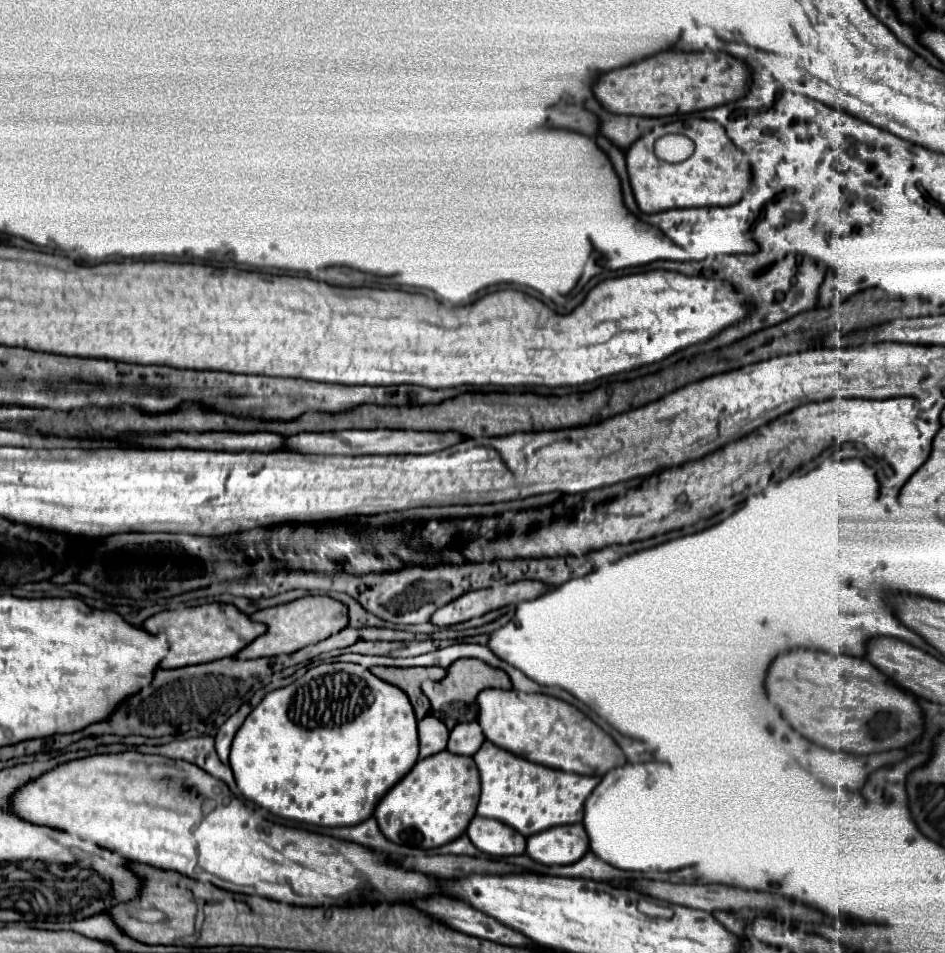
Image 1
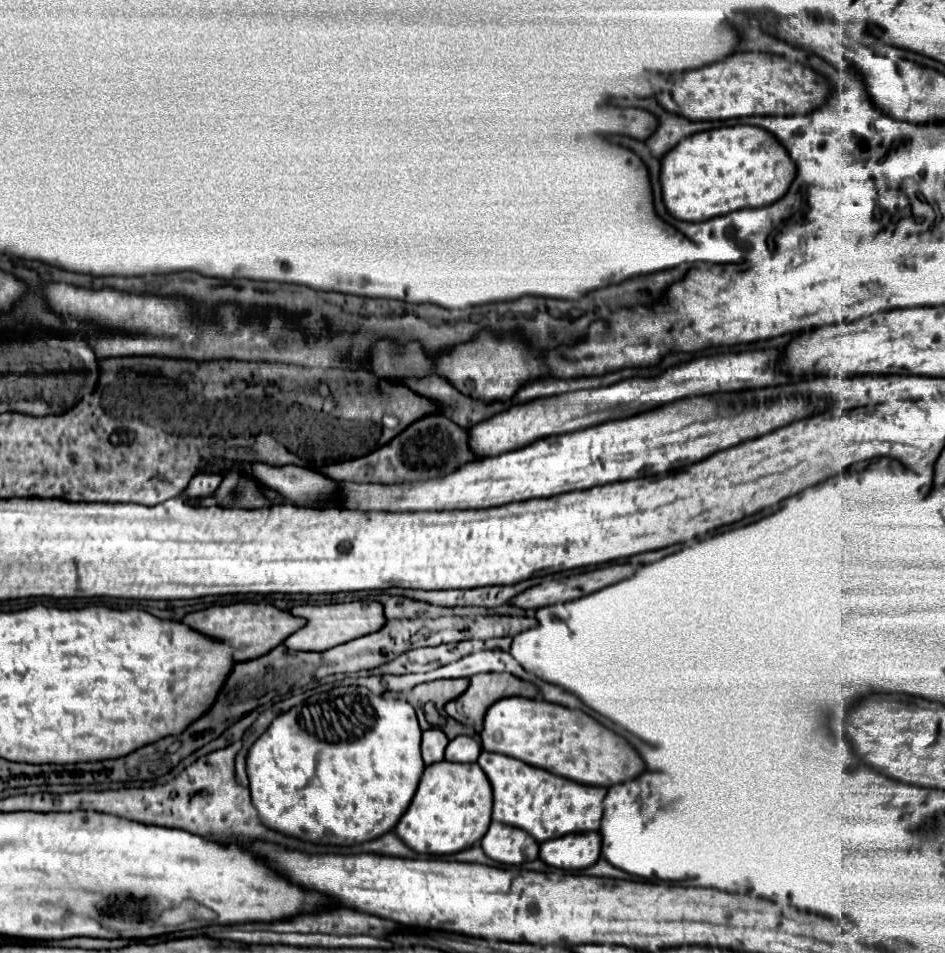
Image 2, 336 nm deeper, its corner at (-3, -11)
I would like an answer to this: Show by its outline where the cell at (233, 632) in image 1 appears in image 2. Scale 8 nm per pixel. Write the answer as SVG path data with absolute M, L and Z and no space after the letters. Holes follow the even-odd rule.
M239 602L239 604L229 604L229 606L211 606L211 608L187 614L183 618L183 622L187 626L191 626L193 630L203 632L211 638L225 640L231 646L235 662L245 662L245 660L265 656L275 646L283 644L289 638L289 634L293 634L305 626L305 618L291 616L289 612L283 612L271 604L251 604L251 602Z

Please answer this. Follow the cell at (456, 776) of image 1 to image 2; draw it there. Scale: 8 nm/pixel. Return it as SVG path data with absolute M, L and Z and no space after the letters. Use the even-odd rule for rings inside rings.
M441 760L425 768L419 788L395 826L397 836L419 854L455 854L471 848L485 836L491 824L491 784L479 764L457 764Z

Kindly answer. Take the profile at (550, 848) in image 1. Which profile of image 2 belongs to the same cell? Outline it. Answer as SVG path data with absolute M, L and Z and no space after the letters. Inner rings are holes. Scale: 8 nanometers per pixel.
M569 834L541 844L539 858L549 866L563 870L583 870L601 856L601 834Z

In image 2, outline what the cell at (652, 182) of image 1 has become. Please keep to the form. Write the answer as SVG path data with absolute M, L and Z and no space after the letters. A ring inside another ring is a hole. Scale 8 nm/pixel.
M727 126L699 132L681 140L661 164L663 202L667 210L687 222L703 222L741 208L761 208L777 202L797 174L795 162L779 140L759 126Z

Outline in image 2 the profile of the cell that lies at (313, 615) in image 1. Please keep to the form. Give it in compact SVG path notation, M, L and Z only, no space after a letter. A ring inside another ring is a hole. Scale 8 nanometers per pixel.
M357 600L349 604L325 604L325 606L305 604L305 606L295 606L291 614L307 618L307 624L285 640L285 646L291 650L317 650L317 652L329 650L359 636L377 632L377 628L381 628L387 622L381 604L375 600Z

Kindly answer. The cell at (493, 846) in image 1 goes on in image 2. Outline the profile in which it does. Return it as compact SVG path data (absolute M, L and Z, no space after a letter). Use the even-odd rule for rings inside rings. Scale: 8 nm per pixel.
M491 822L487 834L481 840L485 854L501 864L523 864L537 860L539 844L525 830L515 826L505 826L501 822Z

